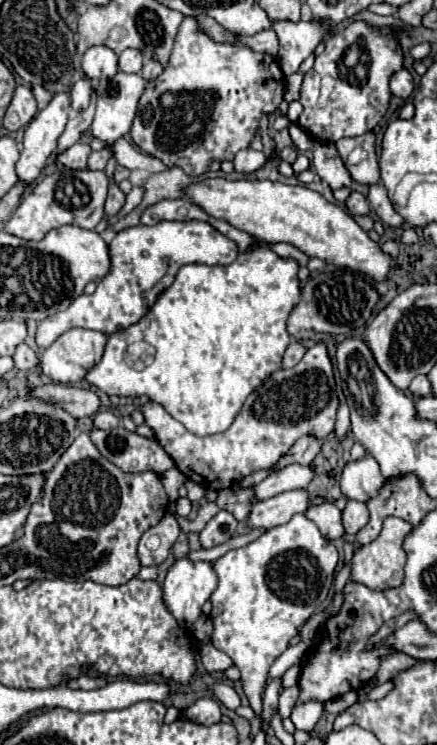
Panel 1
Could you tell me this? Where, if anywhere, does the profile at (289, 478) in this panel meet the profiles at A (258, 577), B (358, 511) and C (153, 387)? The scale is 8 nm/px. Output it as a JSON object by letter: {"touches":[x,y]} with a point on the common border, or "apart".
{"A":"apart","B":"apart","C":"apart"}

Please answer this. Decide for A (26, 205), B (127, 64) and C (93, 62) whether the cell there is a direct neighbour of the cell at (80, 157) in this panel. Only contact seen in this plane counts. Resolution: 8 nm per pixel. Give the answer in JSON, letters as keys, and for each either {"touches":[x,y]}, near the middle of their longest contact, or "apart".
{"A":{"touches":[73,169]},"B":"apart","C":"apart"}

